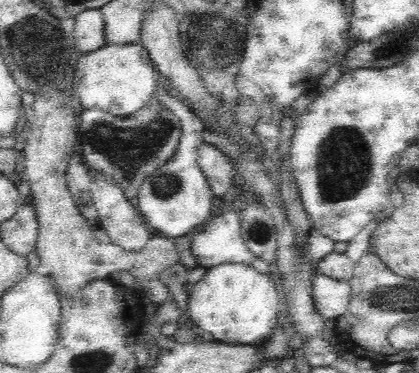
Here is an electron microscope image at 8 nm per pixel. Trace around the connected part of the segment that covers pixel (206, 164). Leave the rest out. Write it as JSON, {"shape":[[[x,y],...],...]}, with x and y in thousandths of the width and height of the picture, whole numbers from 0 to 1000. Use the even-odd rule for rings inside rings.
{"shape":[[[499,383],[477,386],[470,434],[499,485],[511,525],[532,528],[556,499],[563,461],[561,426],[547,424],[525,399]]]}

